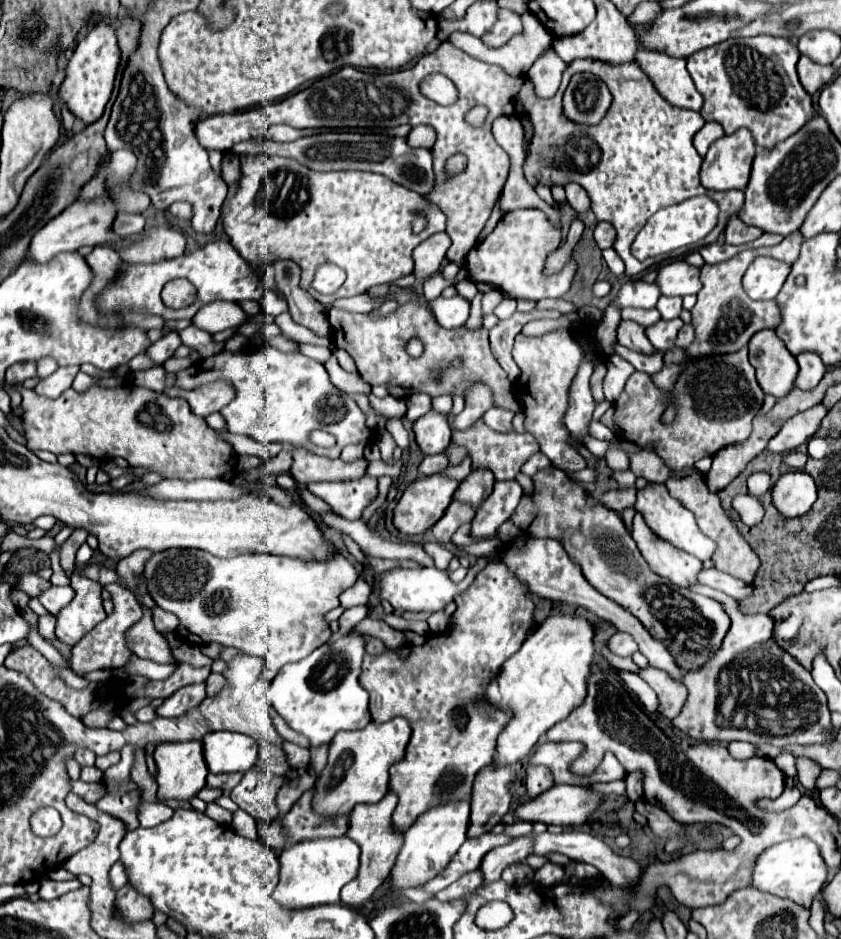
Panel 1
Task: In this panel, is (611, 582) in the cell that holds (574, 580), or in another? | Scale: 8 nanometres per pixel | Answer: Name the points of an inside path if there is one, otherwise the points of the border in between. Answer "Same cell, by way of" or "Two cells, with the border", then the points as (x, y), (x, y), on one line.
Two cells, with the border (562, 543), (570, 557), (580, 566), (588, 583), (593, 585), (602, 595), (613, 599), (618, 605), (621, 605), (634, 615)

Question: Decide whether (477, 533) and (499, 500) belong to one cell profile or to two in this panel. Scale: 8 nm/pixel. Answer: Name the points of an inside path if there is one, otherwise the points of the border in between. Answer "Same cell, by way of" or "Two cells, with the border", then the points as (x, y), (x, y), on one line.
Same cell, by way of (486, 526)

